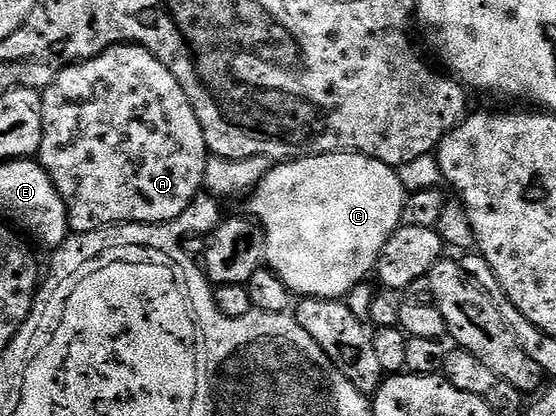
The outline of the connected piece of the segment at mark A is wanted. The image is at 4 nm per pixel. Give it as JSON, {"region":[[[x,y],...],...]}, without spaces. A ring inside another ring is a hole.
{"region":[[[117,44],[94,58],[71,64],[70,67],[63,68],[48,88],[43,89],[42,146],[38,153],[38,163],[46,170],[50,182],[54,182],[68,211],[68,227],[73,233],[87,234],[99,228],[110,228],[113,224],[168,224],[178,218],[178,214],[182,214],[186,206],[190,206],[195,196],[201,195],[209,157],[198,114],[194,114],[194,106],[190,106],[190,98],[186,98],[186,90],[178,86],[178,78],[174,78],[174,74],[170,74],[170,70],[166,70],[166,66],[162,66],[162,62],[154,58],[154,54],[138,44]]]}

